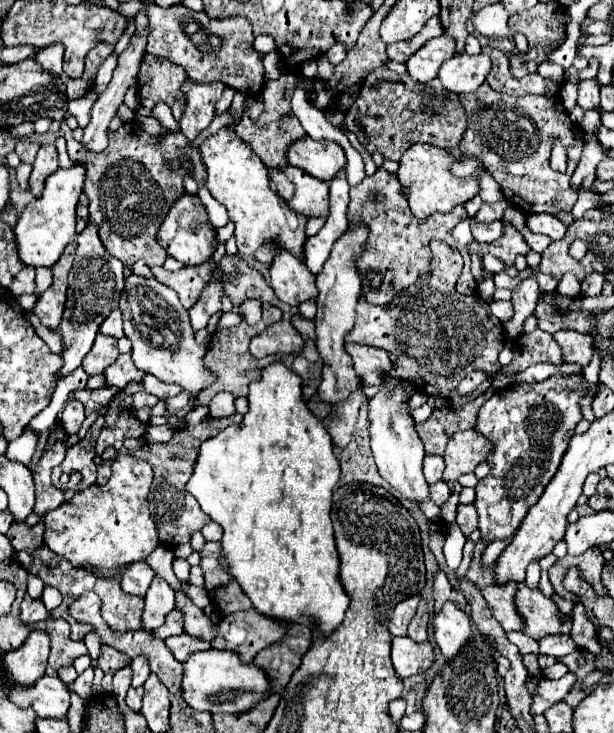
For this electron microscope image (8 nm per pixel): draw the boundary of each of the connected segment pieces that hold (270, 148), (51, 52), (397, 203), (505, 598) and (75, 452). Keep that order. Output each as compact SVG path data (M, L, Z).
M253 103L253 107L245 111L241 123L235 127L235 133L237 133L243 141L247 141L247 143L251 145L251 149L261 157L261 161L263 161L269 169L271 169L271 167L285 167L285 165L287 165L287 157L285 157L287 147L289 147L295 139L305 137L305 131L303 131L303 127L301 127L301 123L299 123L299 119L297 119L295 115L285 117L285 119L281 119L281 121L277 121L277 123L267 123L267 125L263 125L263 127L257 127L257 117L259 117L261 113L263 113L263 103Z
M55 43L55 45L51 45L51 47L39 49L37 55L35 55L35 61L37 61L43 69L55 73L55 69L59 67L59 63L61 63L61 59L63 59L63 45L61 45L61 43Z
M377 169L375 175L366 176L359 185L351 187L351 203L349 203L347 213L348 223L349 225L365 223L369 229L369 237L363 247L363 253L357 259L357 267L363 273L379 269L385 275L381 289L377 291L369 289L365 293L365 299L373 305L387 305L403 287L409 287L411 283L415 283L421 277L421 273L427 271L429 267L429 259L431 259L429 241L433 237L454 240L453 229L465 217L467 217L467 211L463 205L459 205L455 207L455 211L447 215L433 215L431 219L427 219L427 223L415 223L415 217L409 213L407 201L403 199L403 193L401 193L401 187L395 175L383 169Z
M515 583L505 585L489 585L481 589L481 595L485 597L493 617L501 623L505 631L523 631L523 619L515 615Z
M89 433L89 437L85 437L81 443L69 447L69 449L67 449L67 455L65 455L63 463L61 463L61 469L63 469L63 477L61 477L61 479L63 479L63 483L67 483L67 481L69 481L69 475L75 473L75 471L81 473L81 477L83 477L77 489L67 489L67 491L65 491L65 499L67 499L67 501L69 501L77 491L87 489L87 487L91 487L91 485L95 483L97 467L95 467L95 463L93 463L95 449L93 449L93 443L89 441L91 435L93 435L93 433Z

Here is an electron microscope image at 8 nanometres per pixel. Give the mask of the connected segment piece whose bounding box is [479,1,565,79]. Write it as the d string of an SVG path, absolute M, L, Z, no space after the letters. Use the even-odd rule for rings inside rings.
M537 3L533 9L529 11L523 11L519 15L513 15L509 19L509 27L517 33L523 33L529 41L529 51L527 53L519 53L515 49L515 43L511 39L485 39L485 37L479 37L479 43L481 45L489 45L493 49L501 49L509 55L509 63L511 63L511 75L521 79L525 73L535 73L537 71L537 65L541 61L545 61L545 55L549 53L549 45L557 39L563 39L565 37L565 15L563 15L563 9L559 3Z

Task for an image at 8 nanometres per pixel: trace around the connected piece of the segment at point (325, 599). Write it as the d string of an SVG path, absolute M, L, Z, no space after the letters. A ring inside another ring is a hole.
M273 363L263 371L263 377L259 381L249 385L249 413L243 417L243 423L219 431L219 435L207 439L201 445L201 453L199 453L195 471L193 471L193 475L187 483L187 491L197 499L201 511L207 513L211 517L211 521L221 525L221 529L223 529L221 555L227 563L227 571L241 585L243 593L251 599L255 611L261 613L261 615L267 615L269 619L285 623L285 625L301 625L301 623L309 621L309 627L315 629L323 637L329 637L341 625L345 611L351 603L351 599L349 599L349 595L343 589L343 583L339 579L339 553L337 553L337 547L335 547L333 525L331 525L331 517L329 517L331 497L333 497L333 489L335 489L337 481L339 481L339 459L335 457L335 449L333 449L333 443L331 443L331 437L329 437L325 425L311 415L305 401L301 399L301 379L299 379L299 375L295 375L283 363Z

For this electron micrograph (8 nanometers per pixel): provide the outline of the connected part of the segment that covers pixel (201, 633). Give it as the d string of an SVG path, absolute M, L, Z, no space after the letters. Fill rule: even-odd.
M177 593L175 609L181 611L181 615L183 615L183 631L187 635L193 635L193 637L199 637L205 641L211 641L215 637L217 629L211 625L211 619L197 605L193 605L191 599L185 597L183 593Z

